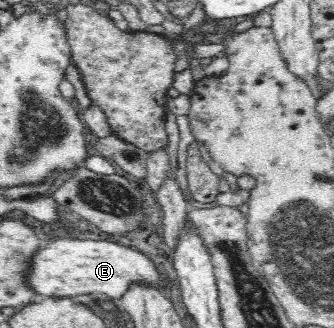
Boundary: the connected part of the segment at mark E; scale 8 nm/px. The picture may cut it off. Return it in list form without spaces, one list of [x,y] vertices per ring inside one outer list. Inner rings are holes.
[[[74,237],[50,238],[47,243],[38,247],[31,260],[25,274],[25,283],[29,289],[33,289],[35,293],[41,297],[47,296],[77,296],[77,294],[100,294],[109,298],[118,300],[123,296],[125,290],[129,288],[131,282],[146,282],[146,284],[167,284],[161,281],[161,276],[157,273],[155,266],[151,260],[137,250],[129,247],[121,246],[112,241],[104,241],[97,239],[78,239]]]

